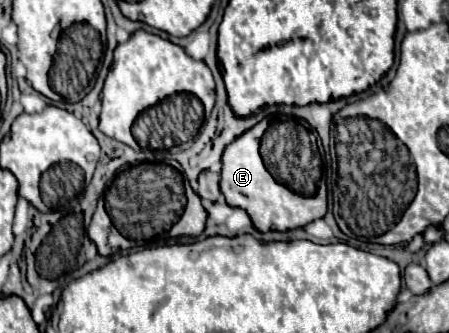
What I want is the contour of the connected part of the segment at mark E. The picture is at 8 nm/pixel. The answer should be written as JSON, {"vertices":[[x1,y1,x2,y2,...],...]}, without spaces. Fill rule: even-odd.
{"vertices":[[262,119,252,129,244,131,240,137,236,137,230,145,226,145,226,149,222,153,220,189,226,197,226,203,232,207,242,207,254,221,254,227,262,233,266,233,270,229,286,231,286,229,304,227,306,223,326,215,326,187,324,187,324,183,320,183,316,195,302,197,296,191,292,191,290,187,278,183,268,173,268,169,262,163,260,151,258,151,260,135,266,129,266,125,268,125,268,121]]}

